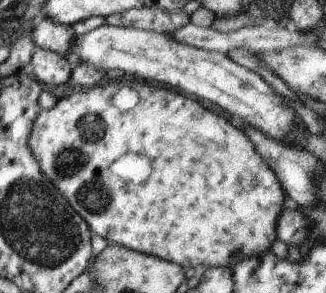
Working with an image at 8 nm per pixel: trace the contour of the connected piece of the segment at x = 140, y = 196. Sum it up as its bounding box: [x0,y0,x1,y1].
[27,80,290,269]

